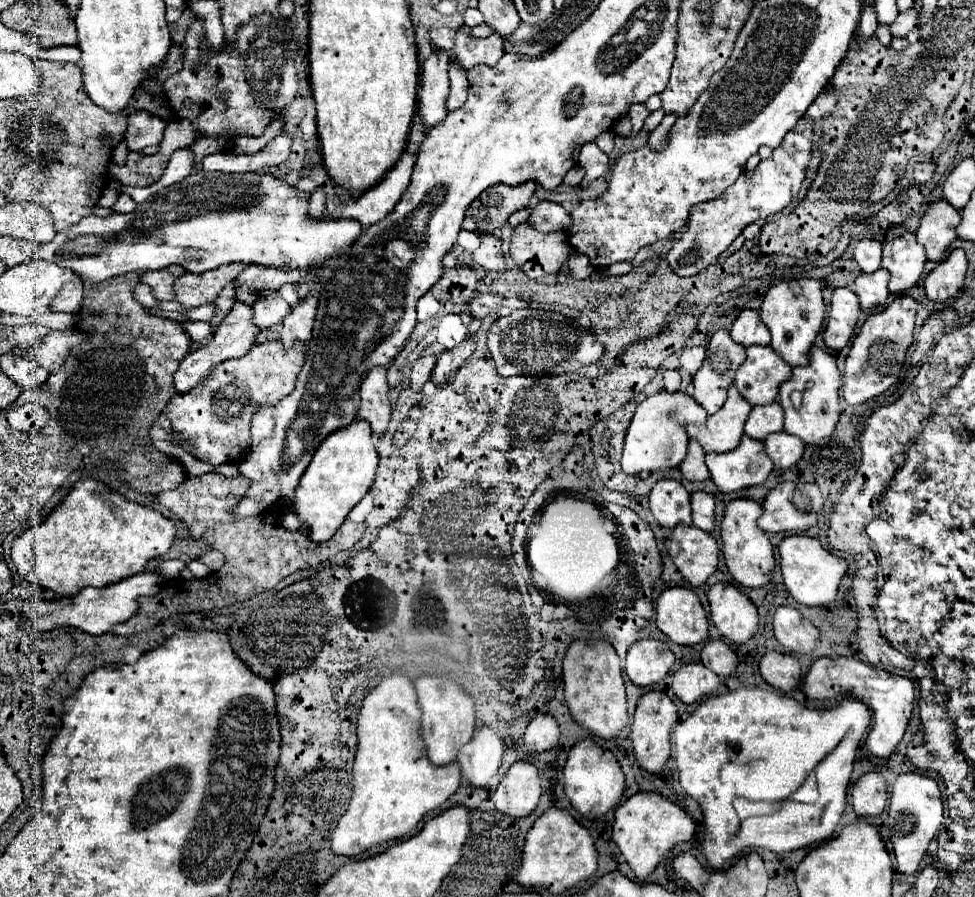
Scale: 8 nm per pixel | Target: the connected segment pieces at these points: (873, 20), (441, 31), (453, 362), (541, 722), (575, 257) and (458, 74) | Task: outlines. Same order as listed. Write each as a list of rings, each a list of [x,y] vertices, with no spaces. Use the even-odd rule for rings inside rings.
[[[871,4],[863,12],[863,20],[859,22],[859,38],[865,38],[867,42],[875,34],[875,28],[877,28],[877,12],[875,12],[875,4]]]
[[[435,28],[429,32],[431,42],[443,50],[451,50],[455,42],[455,30],[453,28]]]
[[[467,336],[459,346],[455,346],[453,350],[447,350],[443,354],[437,356],[437,366],[433,370],[433,382],[435,384],[443,384],[447,374],[457,370],[475,350],[475,336]]]
[[[535,714],[525,730],[525,748],[531,754],[551,750],[559,740],[559,724],[553,714]]]
[[[573,252],[567,260],[567,268],[569,268],[569,276],[577,278],[577,280],[583,280],[583,278],[589,278],[593,268],[589,264],[589,258],[583,258],[583,254],[577,254]]]
[[[451,64],[449,76],[451,76],[451,92],[447,96],[447,110],[451,112],[465,104],[469,82],[467,82],[467,72],[463,72],[463,68],[459,68],[455,64]]]

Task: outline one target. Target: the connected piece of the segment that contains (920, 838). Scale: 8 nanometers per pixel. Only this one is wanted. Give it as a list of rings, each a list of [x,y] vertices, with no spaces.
[[[915,772],[901,774],[893,784],[889,800],[889,828],[891,828],[893,854],[897,860],[897,872],[915,874],[919,870],[919,864],[937,828],[941,826],[941,820],[943,820],[943,802],[937,782],[925,774],[915,774]]]

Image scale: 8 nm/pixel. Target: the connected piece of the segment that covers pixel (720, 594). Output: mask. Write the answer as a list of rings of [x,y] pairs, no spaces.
[[[717,582],[709,588],[711,620],[721,636],[741,644],[757,632],[757,606],[733,584]]]

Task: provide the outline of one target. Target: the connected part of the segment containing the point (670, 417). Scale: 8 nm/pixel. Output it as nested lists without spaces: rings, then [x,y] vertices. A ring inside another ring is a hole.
[[[657,392],[645,398],[629,424],[625,446],[623,446],[623,458],[621,466],[627,474],[641,474],[641,472],[653,472],[653,470],[671,470],[677,468],[685,454],[687,454],[687,442],[689,436],[685,432],[685,426],[689,422],[705,422],[707,412],[685,392]]]

